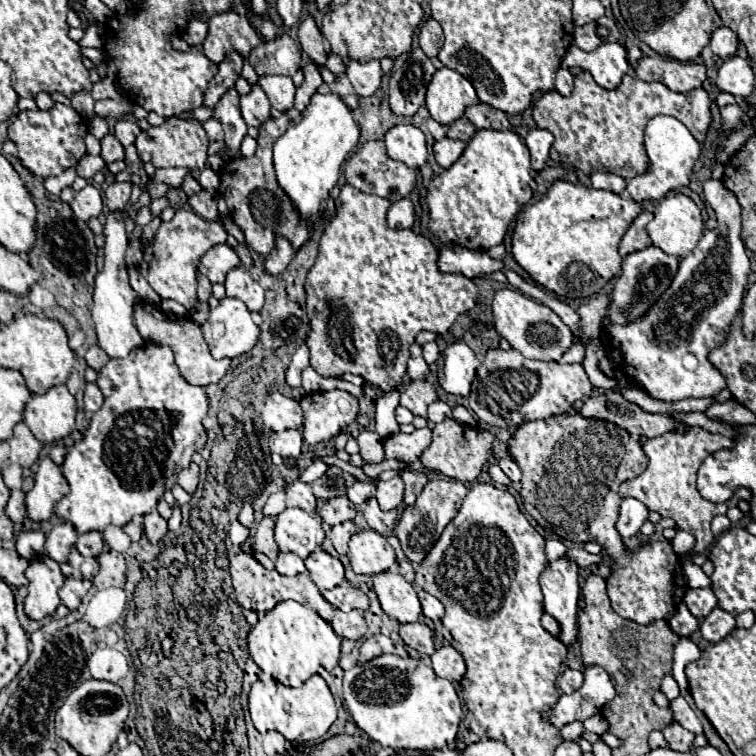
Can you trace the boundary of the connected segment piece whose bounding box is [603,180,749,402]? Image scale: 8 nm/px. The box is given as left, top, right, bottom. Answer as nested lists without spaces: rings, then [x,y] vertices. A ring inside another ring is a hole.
[[[707,180],[703,186],[703,194],[707,204],[717,212],[719,226],[715,230],[705,230],[695,250],[681,260],[669,290],[663,292],[663,296],[639,320],[629,320],[627,324],[613,324],[607,318],[603,318],[605,334],[609,334],[613,348],[621,354],[623,368],[625,370],[629,370],[631,366],[635,368],[633,370],[635,374],[625,372],[627,378],[631,382],[641,384],[645,392],[651,394],[653,398],[661,398],[661,400],[677,402],[683,398],[711,398],[725,388],[725,380],[721,372],[707,360],[707,354],[725,340],[725,332],[731,320],[735,318],[735,314],[739,312],[747,288],[749,258],[745,254],[745,244],[741,240],[741,206],[735,194],[727,190],[721,180]],[[687,356],[693,356],[697,366],[685,366]]]

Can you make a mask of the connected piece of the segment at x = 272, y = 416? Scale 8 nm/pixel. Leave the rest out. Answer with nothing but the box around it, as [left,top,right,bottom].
[261,392,303,432]

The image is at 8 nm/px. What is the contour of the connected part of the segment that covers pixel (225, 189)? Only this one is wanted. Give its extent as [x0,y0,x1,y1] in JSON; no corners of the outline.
[217,114,313,254]

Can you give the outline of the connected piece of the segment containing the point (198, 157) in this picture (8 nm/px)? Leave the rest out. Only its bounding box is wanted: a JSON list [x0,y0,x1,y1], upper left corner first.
[135,118,209,174]

